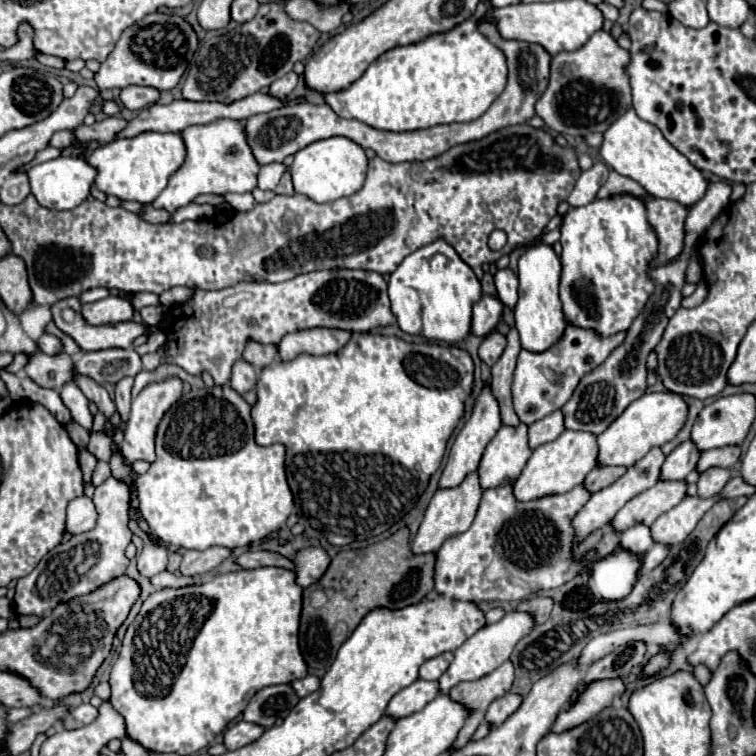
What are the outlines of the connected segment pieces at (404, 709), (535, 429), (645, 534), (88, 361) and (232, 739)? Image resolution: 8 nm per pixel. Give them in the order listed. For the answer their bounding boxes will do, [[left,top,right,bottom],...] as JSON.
[[387,680,441,718],[529,410,565,450],[621,524,655,556],[73,348,143,384],[225,720,265,750]]

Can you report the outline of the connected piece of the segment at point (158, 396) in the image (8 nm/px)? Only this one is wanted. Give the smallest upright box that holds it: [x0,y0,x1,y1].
[123,378,183,462]

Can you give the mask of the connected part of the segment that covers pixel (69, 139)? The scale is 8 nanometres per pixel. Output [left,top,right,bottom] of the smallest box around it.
[51,130,77,148]

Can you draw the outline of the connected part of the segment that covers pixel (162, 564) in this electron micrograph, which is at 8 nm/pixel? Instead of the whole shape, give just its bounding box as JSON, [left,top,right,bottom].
[137,540,169,576]

